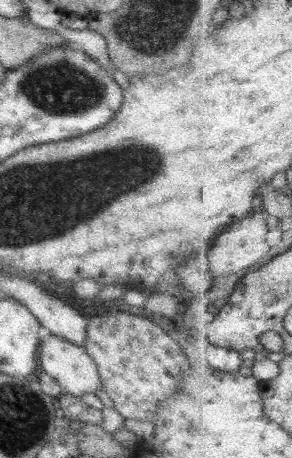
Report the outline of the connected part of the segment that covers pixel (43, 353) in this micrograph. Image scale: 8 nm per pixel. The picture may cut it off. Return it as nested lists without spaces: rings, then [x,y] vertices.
[[[51,335],[39,342],[38,369],[47,373],[66,394],[81,397],[83,393],[95,393],[101,389],[100,378],[92,358],[85,348]]]

